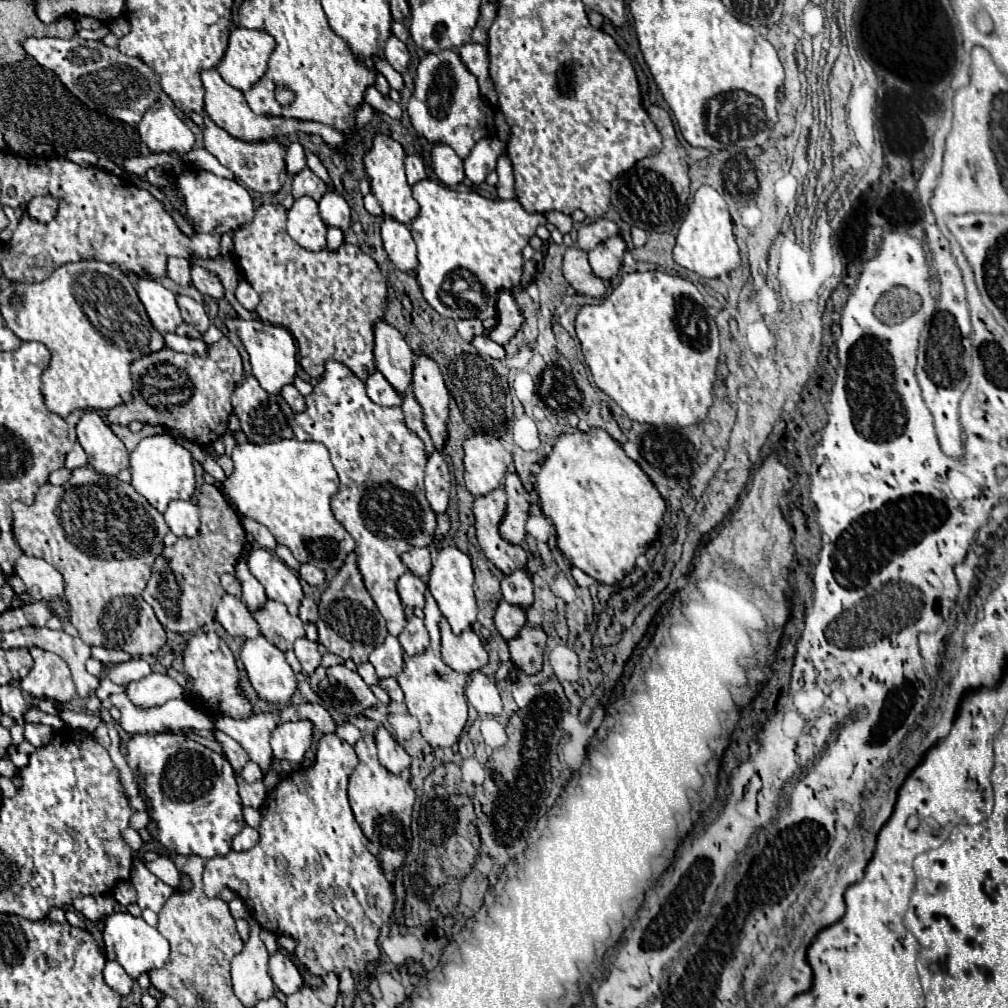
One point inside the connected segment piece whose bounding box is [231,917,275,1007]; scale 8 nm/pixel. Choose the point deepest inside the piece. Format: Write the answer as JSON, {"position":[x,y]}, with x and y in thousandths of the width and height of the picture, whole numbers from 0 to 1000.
{"position":[249,974]}

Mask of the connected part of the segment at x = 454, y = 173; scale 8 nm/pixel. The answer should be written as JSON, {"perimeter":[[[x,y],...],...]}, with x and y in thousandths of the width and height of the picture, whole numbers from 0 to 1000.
{"perimeter":[[[438,140],[430,142],[428,160],[430,160],[430,168],[436,176],[436,180],[439,180],[443,186],[451,186],[461,178],[459,160],[457,160],[457,156],[453,156],[453,152],[445,144],[441,144]]]}

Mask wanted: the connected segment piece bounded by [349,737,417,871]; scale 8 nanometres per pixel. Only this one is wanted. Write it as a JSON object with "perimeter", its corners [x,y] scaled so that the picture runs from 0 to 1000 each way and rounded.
{"perimeter":[[[358,731],[352,737],[352,745],[356,751],[356,759],[346,771],[346,797],[352,807],[356,820],[360,822],[362,830],[376,840],[374,852],[386,864],[392,864],[400,858],[402,846],[406,842],[406,820],[408,820],[408,803],[412,797],[412,785],[398,769],[384,765],[376,753],[370,733]]]}

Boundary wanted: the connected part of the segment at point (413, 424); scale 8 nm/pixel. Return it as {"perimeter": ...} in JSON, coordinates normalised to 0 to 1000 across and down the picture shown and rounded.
{"perimeter":[[[404,392],[404,394],[402,394],[402,398],[400,398],[400,410],[402,410],[402,420],[404,420],[404,424],[420,436],[420,439],[424,441],[424,449],[428,451],[428,449],[430,449],[430,438],[428,438],[426,428],[422,426],[420,406],[418,406],[418,402],[414,400],[414,396],[412,396],[410,392]]]}

